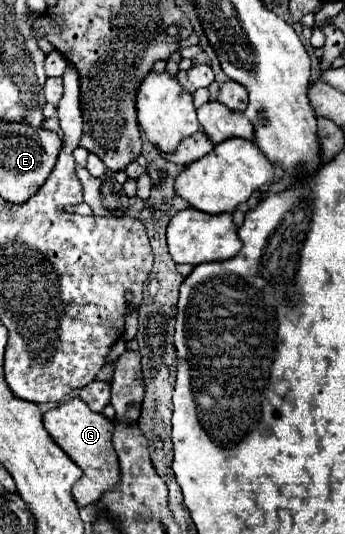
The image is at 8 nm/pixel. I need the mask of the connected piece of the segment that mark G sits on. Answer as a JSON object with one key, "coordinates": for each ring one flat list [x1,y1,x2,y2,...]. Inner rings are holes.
{"coordinates":[[72,398,64,402,58,408,52,408,44,414,44,428,52,436,52,440,74,460,84,476,74,484,72,496,78,506,90,506,100,496,108,490,112,490,118,484,118,456,112,448,112,434,114,434,114,424,102,414,96,414,88,408,88,404,80,398]]}

